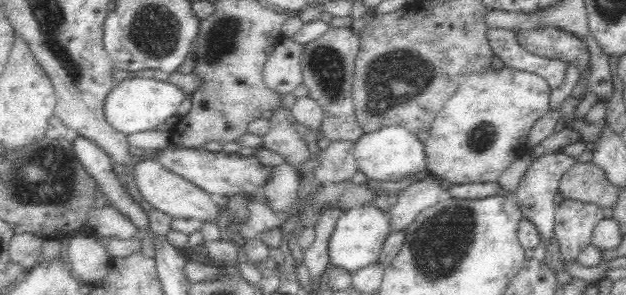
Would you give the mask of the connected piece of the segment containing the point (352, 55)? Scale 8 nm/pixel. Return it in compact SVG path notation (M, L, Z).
M329 27L329 30L318 39L303 45L301 70L303 71L302 87L308 88L307 97L317 101L323 107L323 121L320 130L312 129L311 138L323 135L330 142L349 140L357 142L363 136L362 126L354 115L354 104L351 96L355 59L360 47L360 37L351 31L351 27Z

